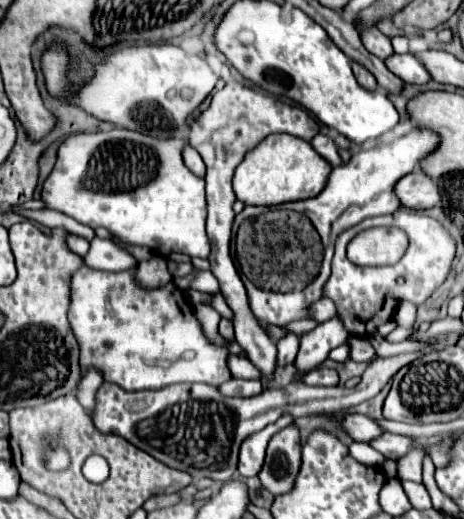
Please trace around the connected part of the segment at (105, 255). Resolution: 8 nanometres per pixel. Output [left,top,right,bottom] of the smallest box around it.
[85,238,137,272]

